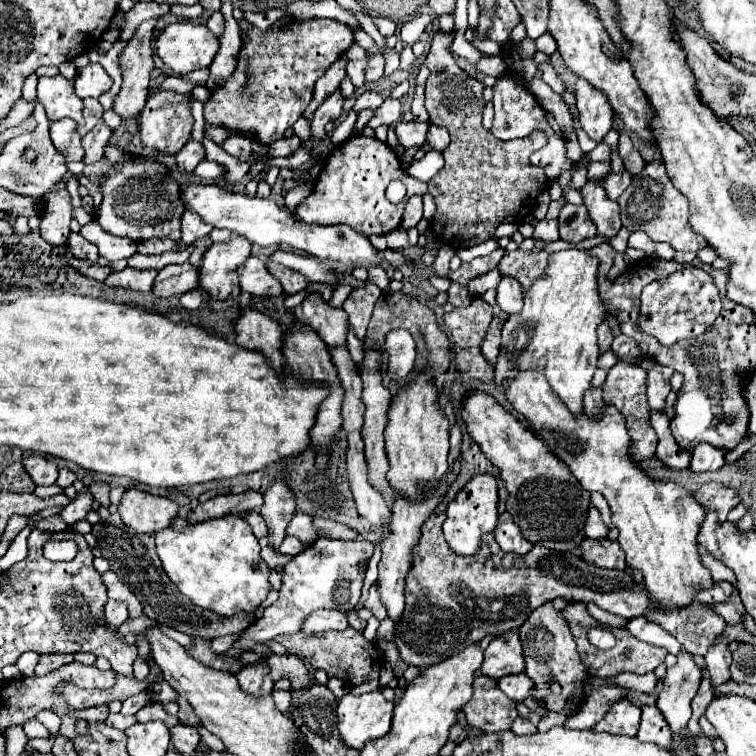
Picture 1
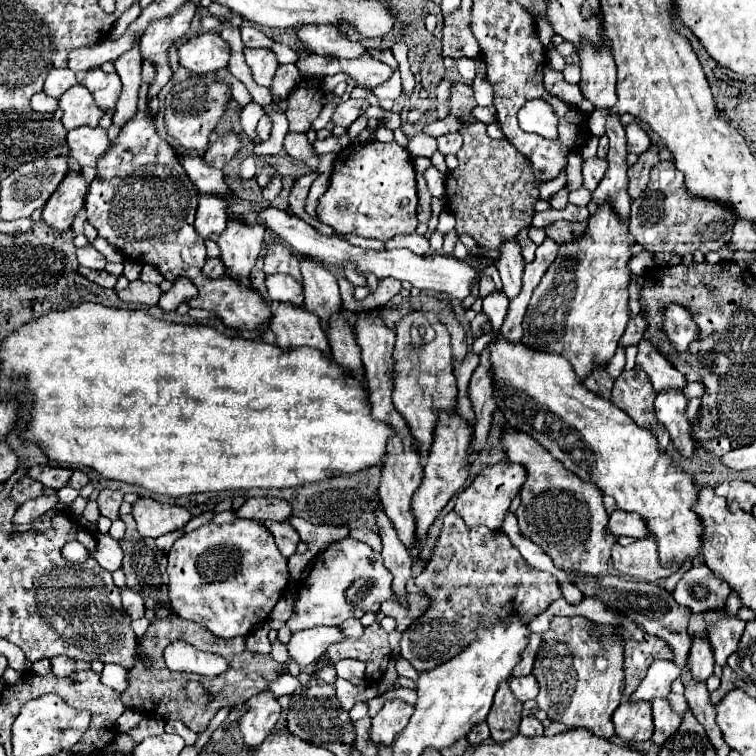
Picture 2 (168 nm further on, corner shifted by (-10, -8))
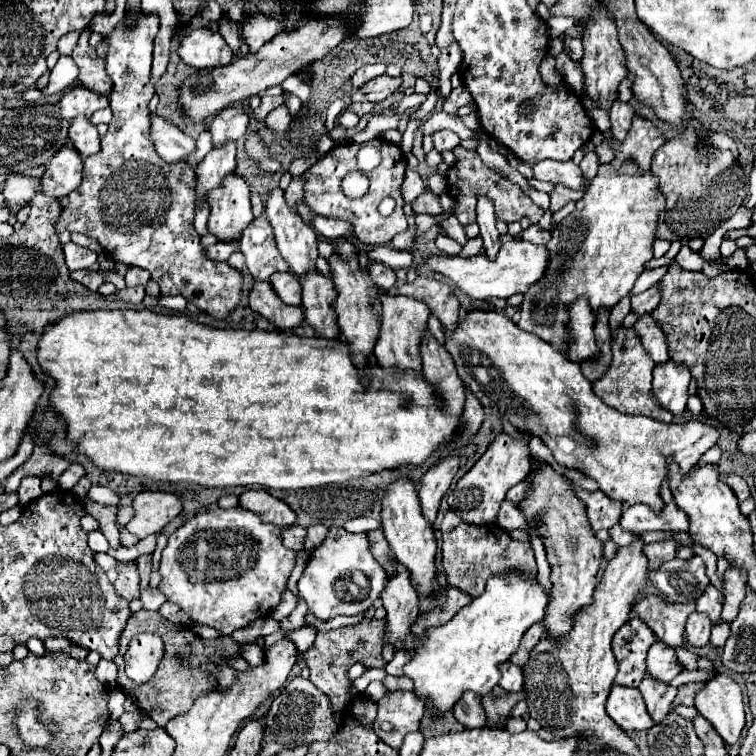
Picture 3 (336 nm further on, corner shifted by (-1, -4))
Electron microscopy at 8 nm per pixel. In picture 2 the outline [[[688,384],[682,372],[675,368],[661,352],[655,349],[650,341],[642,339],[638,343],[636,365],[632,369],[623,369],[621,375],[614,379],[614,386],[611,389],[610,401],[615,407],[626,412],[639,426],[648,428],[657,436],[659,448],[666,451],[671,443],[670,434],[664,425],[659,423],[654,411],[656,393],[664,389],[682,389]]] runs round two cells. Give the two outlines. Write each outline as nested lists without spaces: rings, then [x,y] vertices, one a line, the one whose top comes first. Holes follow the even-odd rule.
[[[642,339],[638,343],[636,365],[648,374],[656,393],[664,389],[682,389],[688,384],[684,374],[679,372],[648,340]]]
[[[635,365],[632,369],[623,369],[614,379],[610,401],[615,407],[626,412],[639,426],[648,428],[657,436],[659,448],[666,451],[671,443],[670,434],[659,423],[654,411],[656,390],[653,389],[648,374]]]

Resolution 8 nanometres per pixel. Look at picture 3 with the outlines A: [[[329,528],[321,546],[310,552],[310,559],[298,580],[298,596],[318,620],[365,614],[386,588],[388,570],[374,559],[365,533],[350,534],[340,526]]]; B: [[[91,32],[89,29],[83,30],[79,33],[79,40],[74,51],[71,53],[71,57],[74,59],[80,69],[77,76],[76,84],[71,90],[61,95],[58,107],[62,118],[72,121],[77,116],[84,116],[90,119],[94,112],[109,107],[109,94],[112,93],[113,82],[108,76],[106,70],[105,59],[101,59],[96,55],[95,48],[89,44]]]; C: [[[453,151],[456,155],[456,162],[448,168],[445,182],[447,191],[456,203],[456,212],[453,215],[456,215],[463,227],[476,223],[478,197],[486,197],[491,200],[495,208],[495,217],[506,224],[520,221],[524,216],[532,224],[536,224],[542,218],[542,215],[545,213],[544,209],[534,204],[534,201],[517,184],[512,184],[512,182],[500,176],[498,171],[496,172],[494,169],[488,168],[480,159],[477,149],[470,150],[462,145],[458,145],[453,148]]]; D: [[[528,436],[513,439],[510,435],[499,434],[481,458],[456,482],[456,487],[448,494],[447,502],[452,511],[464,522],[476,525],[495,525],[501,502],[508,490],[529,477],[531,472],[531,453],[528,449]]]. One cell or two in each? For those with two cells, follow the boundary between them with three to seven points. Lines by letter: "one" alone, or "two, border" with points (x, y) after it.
A: one
B: two, border (76, 84), (81, 84), (95, 93), (108, 97)
C: one
D: one

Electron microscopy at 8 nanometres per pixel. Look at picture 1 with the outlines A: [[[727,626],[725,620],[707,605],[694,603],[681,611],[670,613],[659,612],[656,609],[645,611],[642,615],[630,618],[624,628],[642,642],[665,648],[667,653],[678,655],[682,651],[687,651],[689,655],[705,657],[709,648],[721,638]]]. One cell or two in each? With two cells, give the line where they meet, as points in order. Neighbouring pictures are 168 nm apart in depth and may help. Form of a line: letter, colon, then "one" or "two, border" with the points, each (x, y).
A: two, border (642, 614), (649, 621), (658, 623), (666, 629), (681, 644), (684, 650)

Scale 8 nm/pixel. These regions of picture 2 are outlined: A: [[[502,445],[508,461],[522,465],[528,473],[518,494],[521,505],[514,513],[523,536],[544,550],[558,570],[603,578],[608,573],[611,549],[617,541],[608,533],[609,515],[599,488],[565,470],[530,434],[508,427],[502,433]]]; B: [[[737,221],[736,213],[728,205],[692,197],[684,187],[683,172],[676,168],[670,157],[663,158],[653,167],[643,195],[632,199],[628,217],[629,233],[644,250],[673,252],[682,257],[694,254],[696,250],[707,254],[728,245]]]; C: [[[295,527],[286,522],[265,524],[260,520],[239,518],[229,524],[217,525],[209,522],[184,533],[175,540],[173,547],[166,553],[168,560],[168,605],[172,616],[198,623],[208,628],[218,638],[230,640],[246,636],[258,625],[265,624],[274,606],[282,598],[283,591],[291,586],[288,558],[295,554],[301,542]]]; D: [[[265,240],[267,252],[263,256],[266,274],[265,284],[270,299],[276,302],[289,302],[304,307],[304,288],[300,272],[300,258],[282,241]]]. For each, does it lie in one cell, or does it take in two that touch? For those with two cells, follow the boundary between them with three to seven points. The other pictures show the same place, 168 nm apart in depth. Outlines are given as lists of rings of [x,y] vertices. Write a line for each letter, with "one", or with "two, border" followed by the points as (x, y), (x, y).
A: one
B: one
C: two, border (267, 524), (266, 526), (274, 538), (276, 546), (287, 558)
D: two, border (267, 276), (281, 272), (301, 281)

